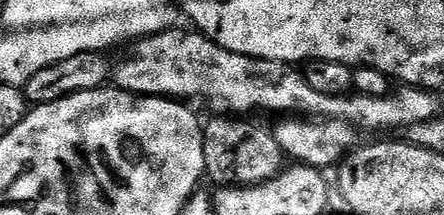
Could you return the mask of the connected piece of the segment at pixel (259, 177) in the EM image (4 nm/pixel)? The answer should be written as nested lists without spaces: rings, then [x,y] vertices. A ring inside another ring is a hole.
[[[230,116],[231,118],[215,118],[209,122],[207,134],[209,150],[213,162],[220,166],[235,184],[254,184],[267,182],[279,175],[285,166],[285,153],[274,129],[263,122],[254,122],[251,116]]]

